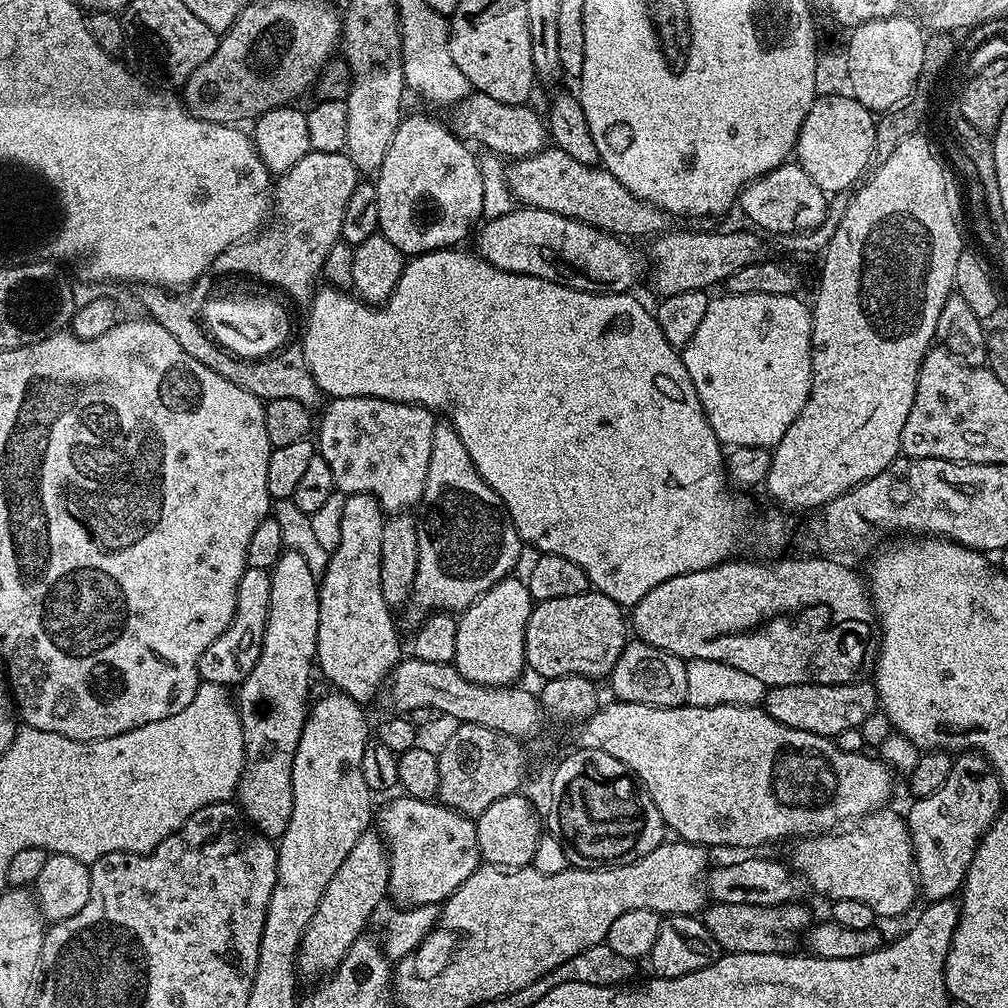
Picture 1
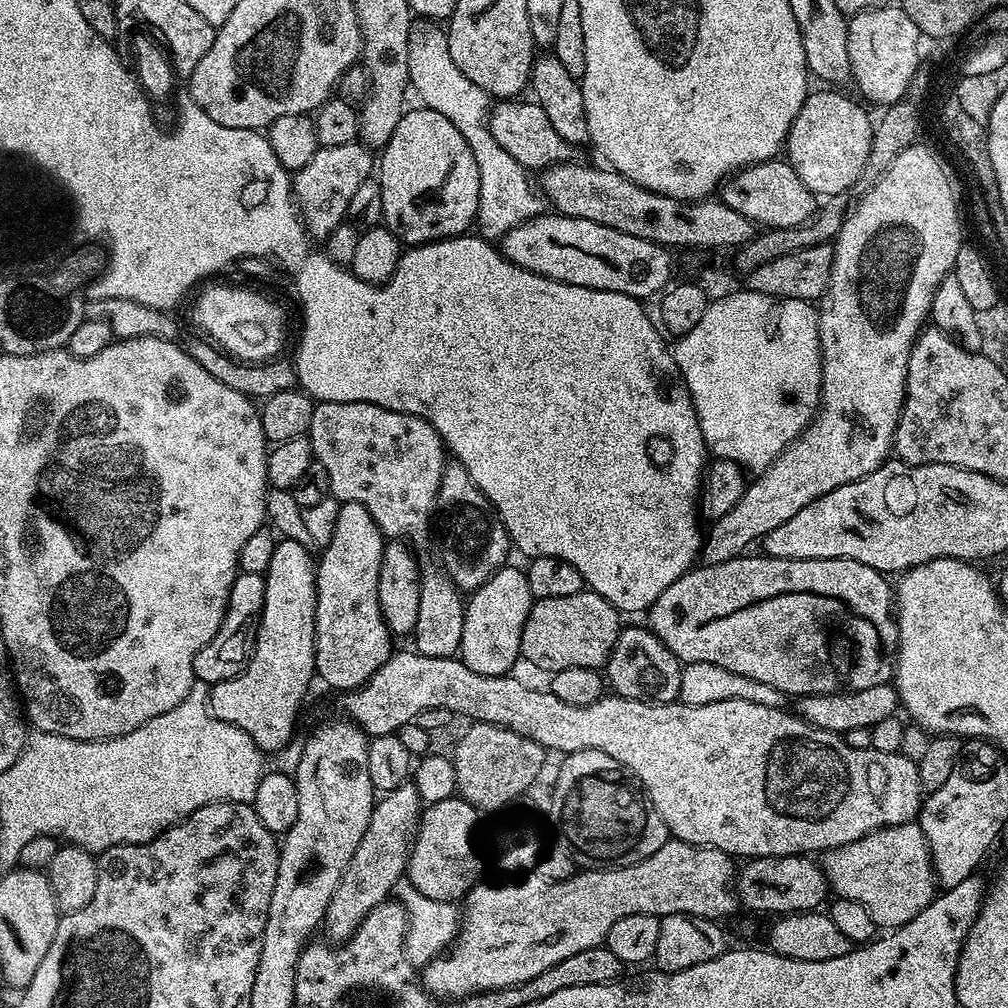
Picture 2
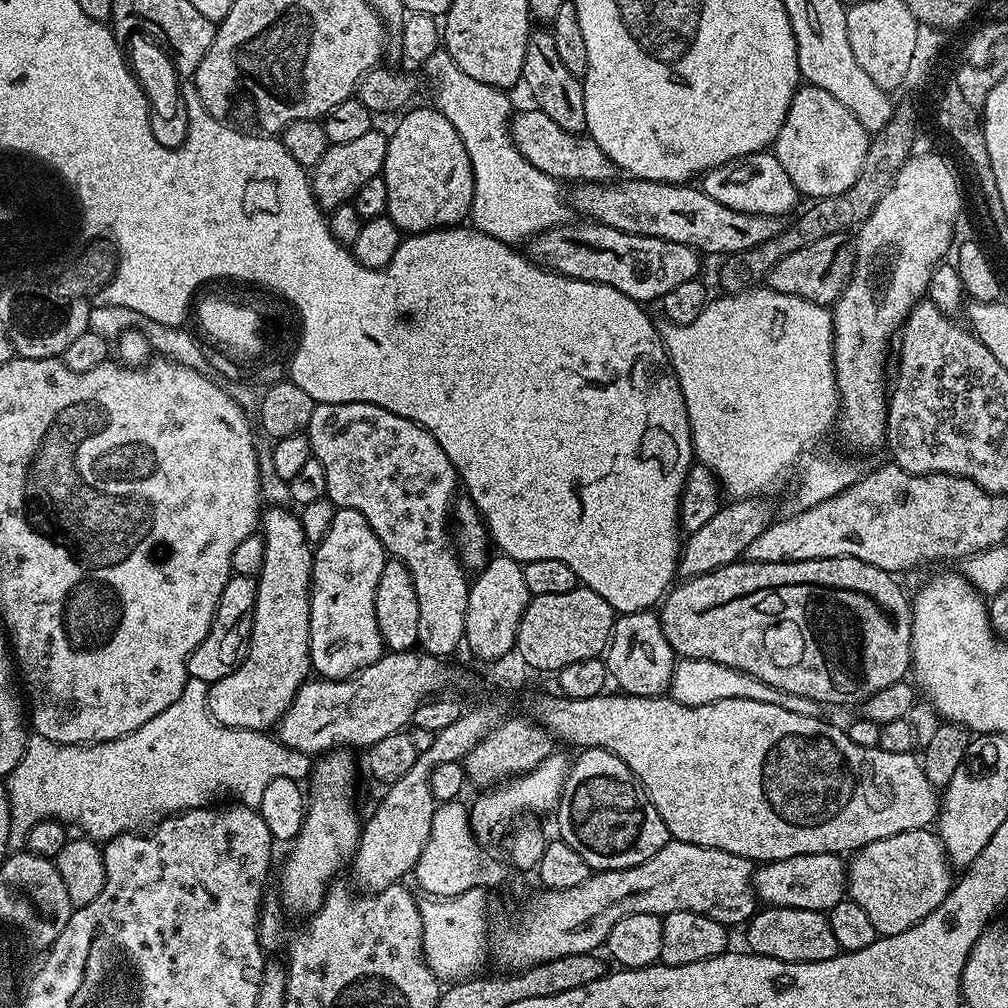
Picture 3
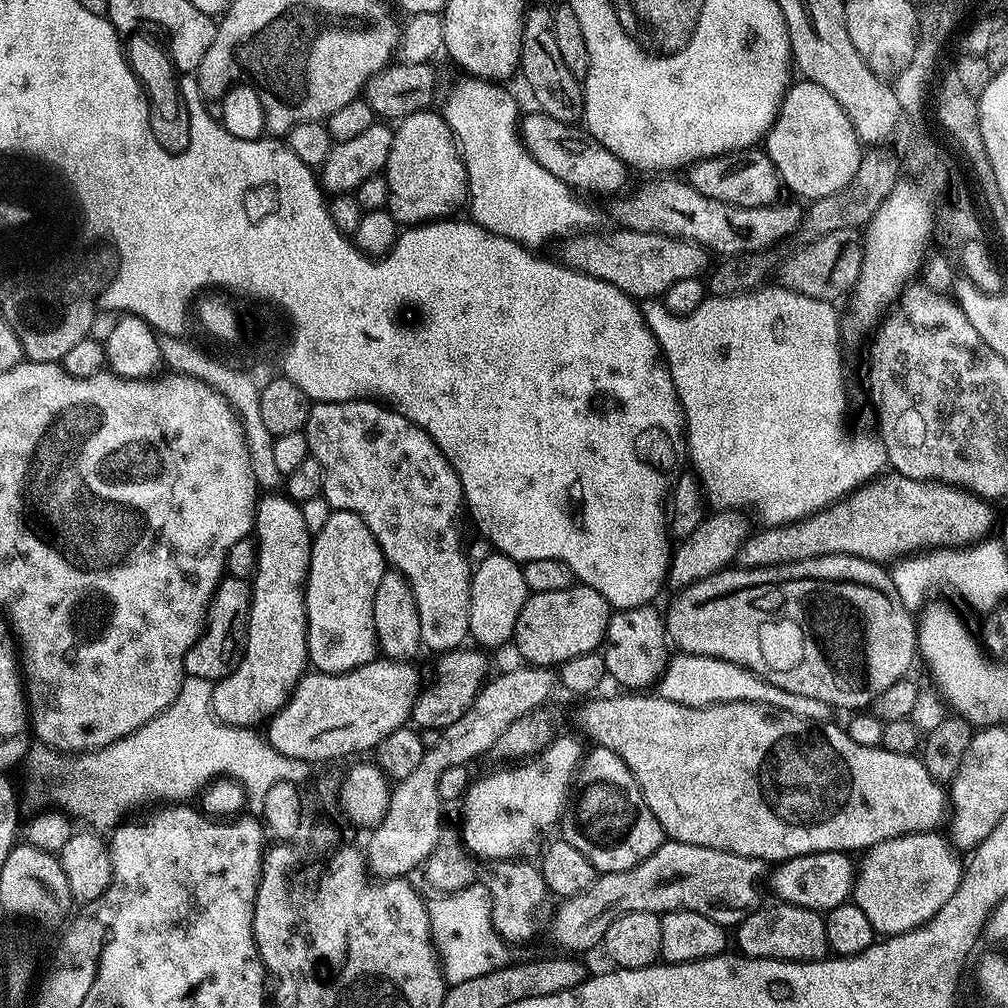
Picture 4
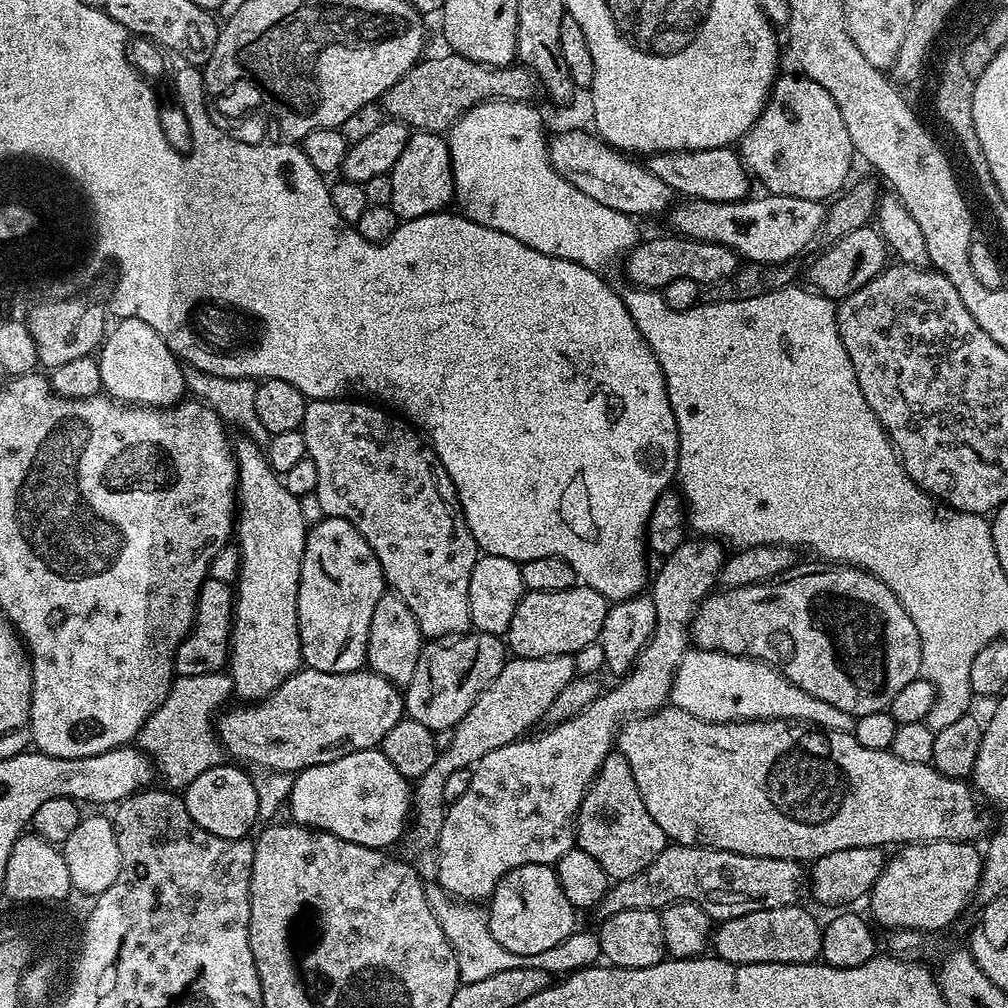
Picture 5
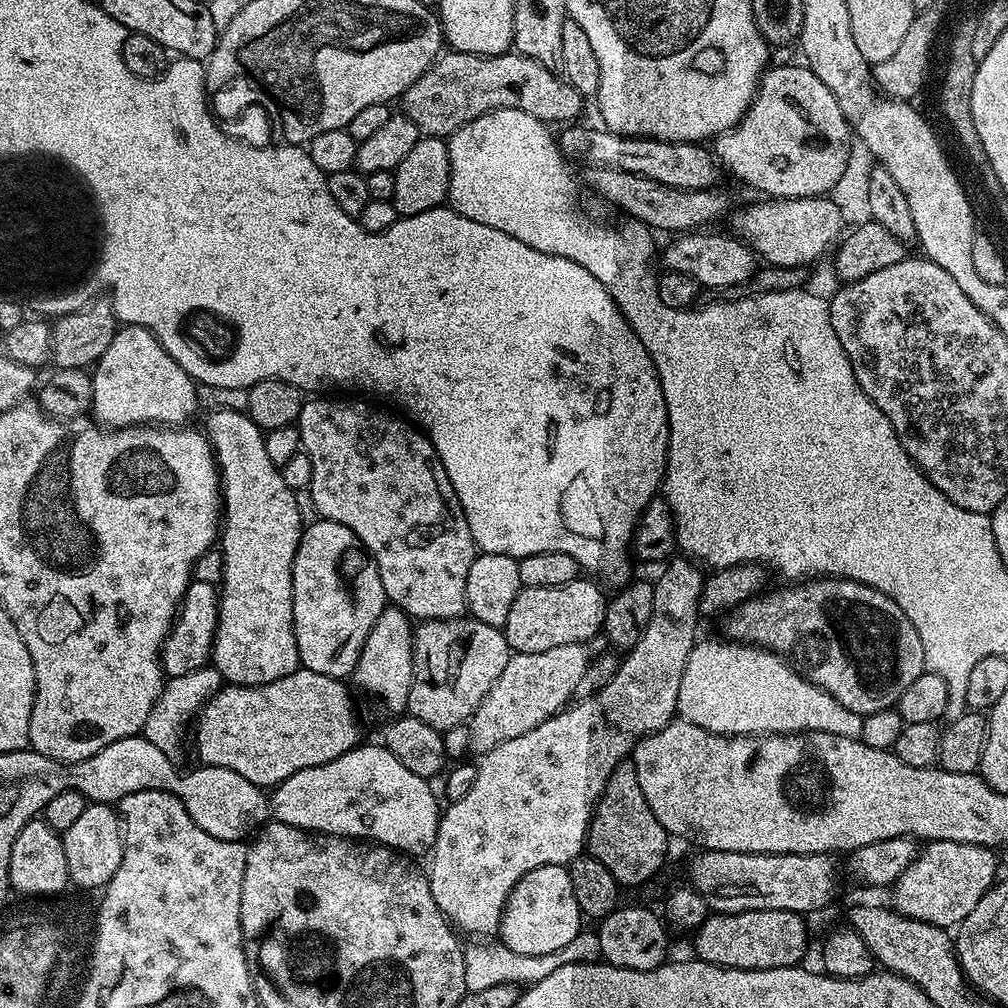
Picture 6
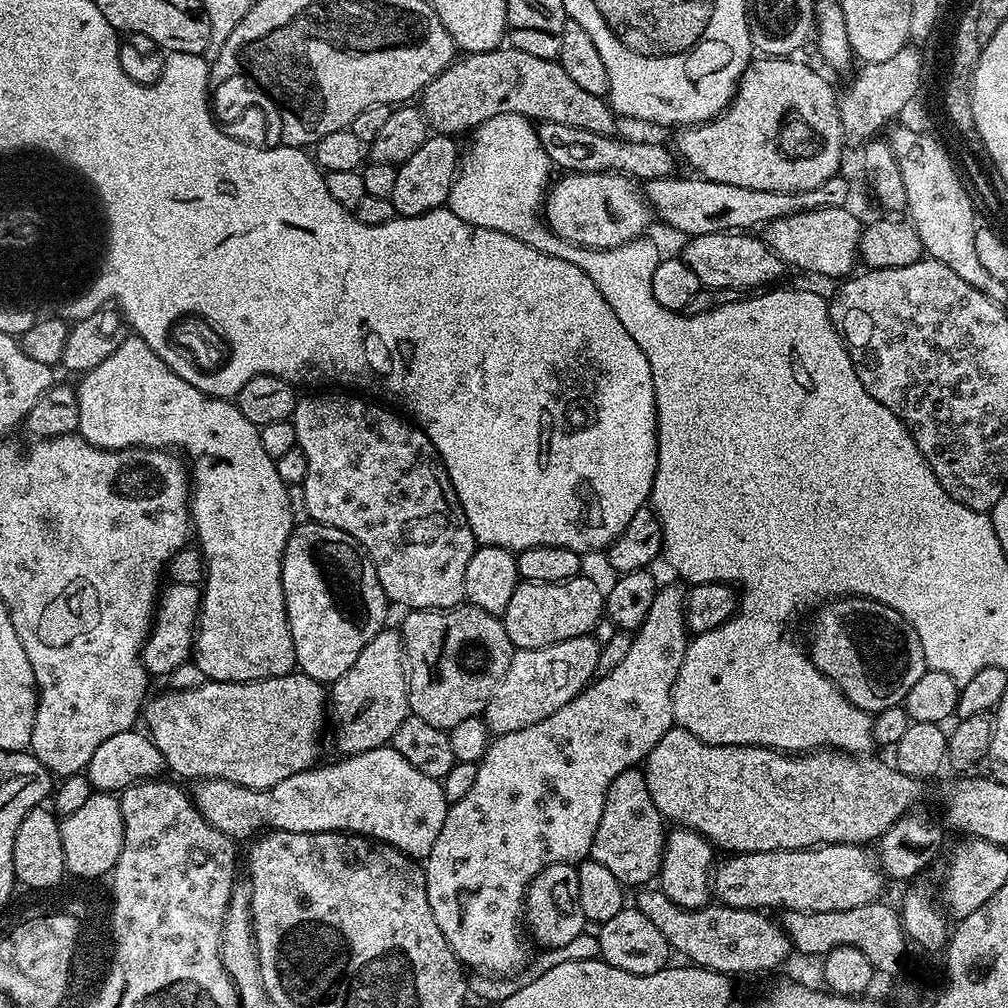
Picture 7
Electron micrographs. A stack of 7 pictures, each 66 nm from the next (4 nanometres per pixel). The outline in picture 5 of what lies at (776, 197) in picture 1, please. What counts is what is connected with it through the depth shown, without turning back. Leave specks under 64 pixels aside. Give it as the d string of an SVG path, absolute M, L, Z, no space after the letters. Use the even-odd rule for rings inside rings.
M707 148L706 150L700 151L668 151L668 152L657 152L651 153L646 160L646 166L651 170L651 173L654 174L655 177L658 177L662 180L662 182L666 183L666 186L670 186L673 190L673 193L677 195L681 195L681 197L687 199L694 200L702 200L702 201L716 201L716 202L730 202L730 201L738 201L745 199L749 195L750 182L752 183L750 174L748 170L744 167L743 161L740 159L739 155L731 148Z

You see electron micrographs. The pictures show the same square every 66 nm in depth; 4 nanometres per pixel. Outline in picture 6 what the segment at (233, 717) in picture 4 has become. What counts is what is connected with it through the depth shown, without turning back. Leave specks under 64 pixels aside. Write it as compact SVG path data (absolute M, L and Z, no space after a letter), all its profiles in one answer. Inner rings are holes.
M217 408L207 413L203 431L212 444L216 467L220 470L222 493L222 535L219 551L224 553L224 579L219 585L220 622L212 643L211 663L232 686L269 684L301 667L298 642L294 638L294 602L292 601L292 567L298 550L302 525L295 492L282 482L280 469L266 455L264 432L249 418L247 411Z

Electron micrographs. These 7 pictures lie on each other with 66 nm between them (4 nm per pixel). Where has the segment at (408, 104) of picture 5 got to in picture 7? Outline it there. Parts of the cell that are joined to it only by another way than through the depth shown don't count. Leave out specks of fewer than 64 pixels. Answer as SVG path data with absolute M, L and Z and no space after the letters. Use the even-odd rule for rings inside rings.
M501 46L489 52L469 52L452 61L438 78L434 78L418 97L418 107L428 121L433 133L455 137L456 132L471 133L486 118L494 118L494 114L522 114L533 122L565 123L566 126L581 127L582 130L610 136L617 130L618 117L612 111L612 105L603 96L595 96L582 86L577 86L562 70L556 60L534 58L534 54L526 54L511 46Z

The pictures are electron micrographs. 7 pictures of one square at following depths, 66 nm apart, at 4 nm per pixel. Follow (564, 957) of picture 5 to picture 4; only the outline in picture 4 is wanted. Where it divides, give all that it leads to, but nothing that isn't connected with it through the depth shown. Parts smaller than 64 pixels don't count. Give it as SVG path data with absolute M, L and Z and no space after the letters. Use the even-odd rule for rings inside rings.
M473 882L455 892L432 888L424 896L428 917L444 979L449 985L467 982L470 978L482 978L510 962L509 945L495 932L491 922L491 894L484 882Z

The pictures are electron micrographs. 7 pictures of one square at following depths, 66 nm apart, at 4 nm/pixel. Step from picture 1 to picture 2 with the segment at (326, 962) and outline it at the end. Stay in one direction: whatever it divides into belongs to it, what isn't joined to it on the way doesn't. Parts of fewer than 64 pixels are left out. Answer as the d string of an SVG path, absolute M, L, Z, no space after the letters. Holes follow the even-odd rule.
M411 782L399 784L375 801L370 814L370 826L366 826L366 834L362 834L362 842L358 842L358 850L354 850L354 858L350 858L322 921L323 931L328 931L329 941L349 940L370 910L385 903L391 897L388 896L391 892L393 895L408 867L410 841L421 815L422 801L416 785Z

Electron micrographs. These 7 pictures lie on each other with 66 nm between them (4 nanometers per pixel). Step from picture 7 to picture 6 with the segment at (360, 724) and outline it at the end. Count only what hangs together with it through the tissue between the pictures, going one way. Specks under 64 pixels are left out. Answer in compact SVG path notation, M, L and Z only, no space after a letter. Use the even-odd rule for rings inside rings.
M385 606L382 614L378 614L378 622L370 626L370 634L362 646L362 654L358 654L356 669L350 677L351 683L369 692L376 700L381 700L392 714L400 714L408 707L410 686L414 678L414 662L412 661L413 621L395 606Z

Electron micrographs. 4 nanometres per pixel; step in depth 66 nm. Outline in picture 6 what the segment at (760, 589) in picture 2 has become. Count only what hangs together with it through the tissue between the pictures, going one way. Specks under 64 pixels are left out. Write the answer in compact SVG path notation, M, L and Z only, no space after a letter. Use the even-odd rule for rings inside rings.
M805 578L784 587L788 588L756 594L737 605L723 617L723 635L787 658L804 679L826 689L846 710L863 717L874 714L874 710L894 708L902 698L902 690L926 671L918 630L914 630L910 618L886 594L857 580L839 578Z

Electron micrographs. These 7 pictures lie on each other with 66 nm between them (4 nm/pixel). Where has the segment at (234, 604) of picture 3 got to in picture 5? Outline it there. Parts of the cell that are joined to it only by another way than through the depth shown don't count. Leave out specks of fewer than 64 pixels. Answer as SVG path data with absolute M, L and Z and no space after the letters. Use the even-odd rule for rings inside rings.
M208 578L200 588L196 599L196 618L188 636L176 648L176 676L193 676L223 672L230 660L232 622L234 619L234 588L226 582Z

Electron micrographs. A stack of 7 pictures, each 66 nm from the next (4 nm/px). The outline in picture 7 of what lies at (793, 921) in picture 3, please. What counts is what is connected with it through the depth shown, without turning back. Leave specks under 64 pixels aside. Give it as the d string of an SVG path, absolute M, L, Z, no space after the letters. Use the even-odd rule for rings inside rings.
M648 886L634 900L634 907L662 933L669 949L673 953L681 952L685 961L695 967L708 968L711 972L722 972L729 977L737 978L743 972L768 972L776 968L794 949L790 938L784 932L783 923L771 920L771 915L750 908L731 908L729 904L709 903L707 908L686 910L674 906L666 894L655 887Z

